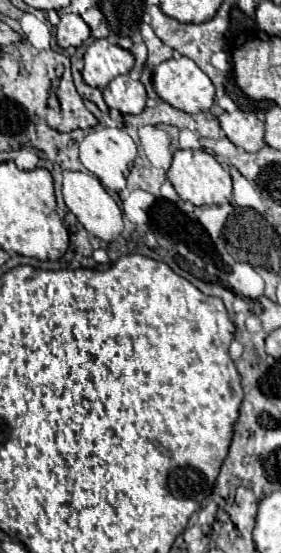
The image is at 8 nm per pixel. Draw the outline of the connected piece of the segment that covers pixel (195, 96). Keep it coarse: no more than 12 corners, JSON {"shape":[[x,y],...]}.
{"shape":[[188,57],[154,67],[162,101],[186,113],[214,105],[212,81]]}

